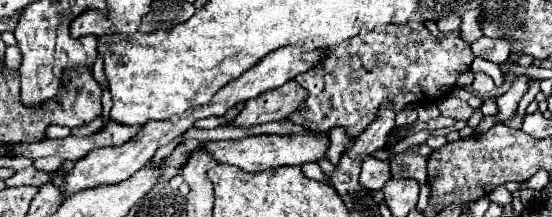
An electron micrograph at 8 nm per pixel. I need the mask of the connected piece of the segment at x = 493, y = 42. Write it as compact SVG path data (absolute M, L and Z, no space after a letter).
M481 37L471 45L471 51L483 59L489 59L493 63L503 63L509 59L509 51L511 51L511 39L507 37Z

